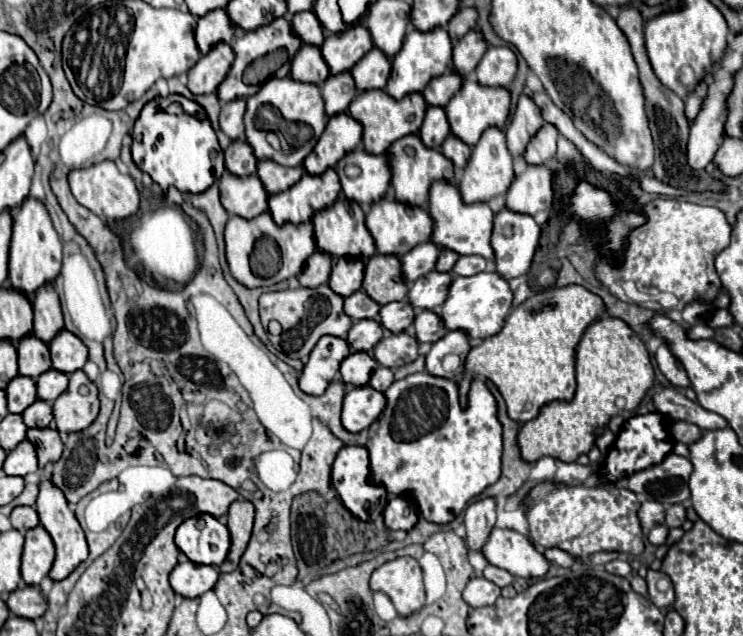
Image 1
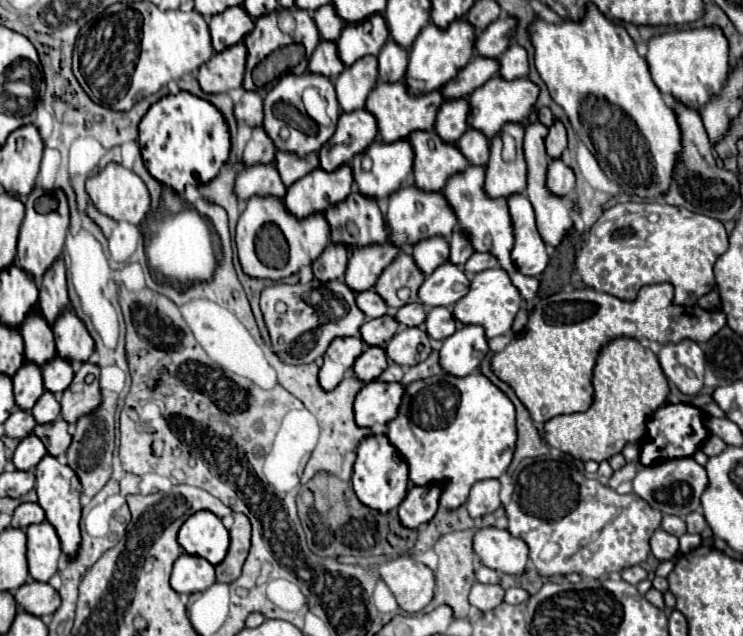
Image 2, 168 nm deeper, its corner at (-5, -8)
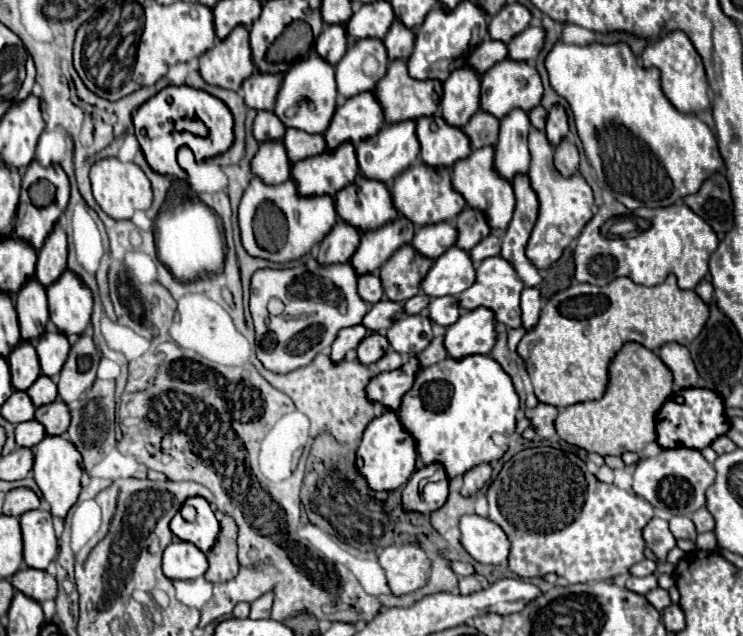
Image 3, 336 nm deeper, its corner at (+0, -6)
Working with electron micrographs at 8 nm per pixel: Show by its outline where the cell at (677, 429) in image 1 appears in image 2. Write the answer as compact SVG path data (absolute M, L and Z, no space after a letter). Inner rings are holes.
M709 436L703 444L701 444L701 452L705 452L707 456L715 456L715 454L721 454L721 450L725 448L727 444L721 440L721 438L717 438L717 436Z

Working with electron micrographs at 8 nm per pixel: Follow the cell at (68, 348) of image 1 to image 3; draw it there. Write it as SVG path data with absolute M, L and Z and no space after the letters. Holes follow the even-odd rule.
M64 270L48 288L50 320L64 334L84 334L92 314L92 292L72 270Z

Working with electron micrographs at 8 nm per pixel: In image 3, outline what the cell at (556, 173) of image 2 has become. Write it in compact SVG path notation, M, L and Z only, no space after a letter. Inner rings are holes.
M564 138L564 140L556 146L554 164L556 164L556 168L558 168L560 174L572 176L572 174L576 172L576 168L578 168L578 148Z

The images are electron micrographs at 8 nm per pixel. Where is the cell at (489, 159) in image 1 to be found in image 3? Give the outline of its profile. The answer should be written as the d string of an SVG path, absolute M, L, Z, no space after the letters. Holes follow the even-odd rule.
M520 108L512 110L502 118L500 138L496 144L496 170L506 180L512 180L516 174L526 174L530 166L528 152L528 132L530 132L528 114Z

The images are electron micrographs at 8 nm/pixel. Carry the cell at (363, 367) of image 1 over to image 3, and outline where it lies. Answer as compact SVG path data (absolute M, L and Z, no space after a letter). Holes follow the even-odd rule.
M372 332L358 344L358 360L362 364L372 364L372 362L380 360L380 356L384 356L386 348L388 348L386 336Z

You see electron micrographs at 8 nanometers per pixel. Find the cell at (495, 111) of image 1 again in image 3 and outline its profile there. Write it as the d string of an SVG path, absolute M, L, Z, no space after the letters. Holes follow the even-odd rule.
M504 58L502 62L494 64L488 72L482 74L482 110L494 114L496 118L504 118L510 110L514 108L522 108L524 112L530 112L532 108L536 108L542 100L542 80L538 70L528 64L528 62L518 62L518 60L510 60Z

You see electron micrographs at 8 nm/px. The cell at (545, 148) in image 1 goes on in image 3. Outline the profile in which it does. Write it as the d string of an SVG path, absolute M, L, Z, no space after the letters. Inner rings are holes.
M554 106L548 114L548 122L546 122L546 136L550 140L552 146L558 146L560 140L566 136L568 132L568 114L562 106Z

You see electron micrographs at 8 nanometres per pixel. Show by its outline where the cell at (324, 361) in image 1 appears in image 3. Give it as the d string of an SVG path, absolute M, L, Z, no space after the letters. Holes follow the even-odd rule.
M356 324L356 326L350 326L350 328L342 328L342 330L338 332L334 344L332 344L332 354L330 354L332 360L334 360L334 362L340 362L340 360L346 356L348 350L356 348L356 346L362 342L362 338L364 338L366 334L368 334L368 330L366 330L362 324Z

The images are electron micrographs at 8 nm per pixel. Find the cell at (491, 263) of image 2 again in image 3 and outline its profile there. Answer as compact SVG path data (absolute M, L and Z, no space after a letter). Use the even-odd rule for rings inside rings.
M490 234L486 236L484 240L480 240L480 244L476 244L472 250L470 250L470 256L472 260L478 264L482 262L484 258L490 258L490 256L498 256L500 254L500 238L496 234Z

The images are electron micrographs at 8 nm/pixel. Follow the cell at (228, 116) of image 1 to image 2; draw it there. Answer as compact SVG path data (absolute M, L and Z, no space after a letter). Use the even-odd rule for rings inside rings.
M245 92L241 102L235 104L233 114L237 122L245 122L251 128L261 126L261 96L257 92Z

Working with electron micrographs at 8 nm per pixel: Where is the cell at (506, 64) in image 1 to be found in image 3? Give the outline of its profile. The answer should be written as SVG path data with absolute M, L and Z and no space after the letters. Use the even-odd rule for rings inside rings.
M528 26L524 32L520 32L520 36L514 36L508 42L508 52L510 52L508 56L512 60L534 62L544 46L544 38L546 30L542 26Z

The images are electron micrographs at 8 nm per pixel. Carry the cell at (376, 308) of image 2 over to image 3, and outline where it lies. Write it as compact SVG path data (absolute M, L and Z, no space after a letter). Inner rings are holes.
M362 274L358 276L358 294L362 296L362 300L366 302L380 302L384 298L384 290L382 290L382 282L378 274Z

